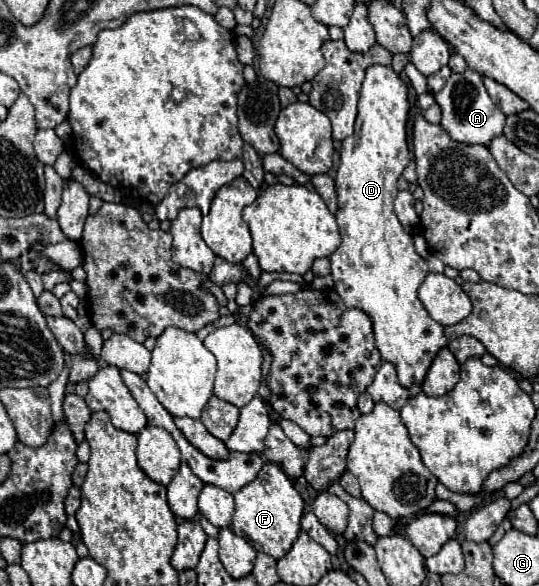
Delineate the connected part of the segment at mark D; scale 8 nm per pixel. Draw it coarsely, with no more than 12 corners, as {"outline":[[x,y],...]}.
{"outline":[[369,66],[335,176],[337,294],[403,388],[449,342],[393,212],[407,84]]}

